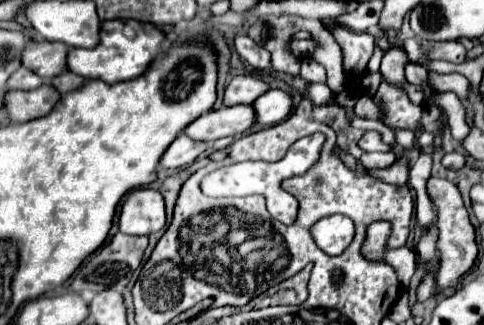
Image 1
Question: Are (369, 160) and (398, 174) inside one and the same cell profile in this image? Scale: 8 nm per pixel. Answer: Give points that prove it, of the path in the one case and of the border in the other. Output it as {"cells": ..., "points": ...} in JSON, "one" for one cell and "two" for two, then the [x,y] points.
{"cells":"two","points":[[370,170],[386,169],[386,167],[389,167],[389,164],[392,164],[395,160],[397,160],[397,158]]}

